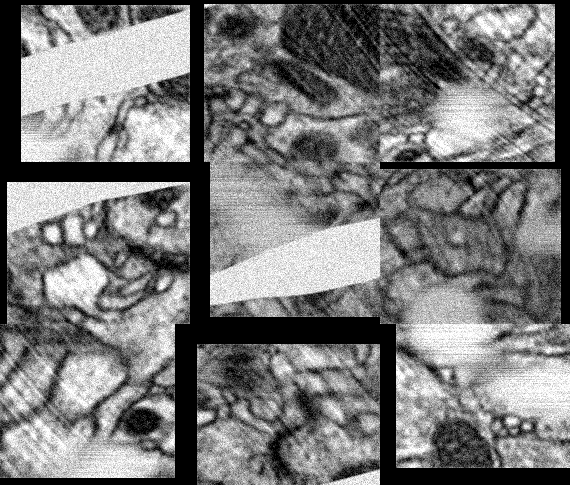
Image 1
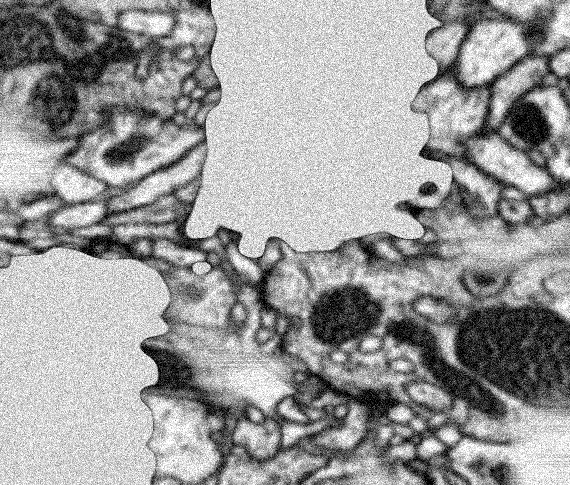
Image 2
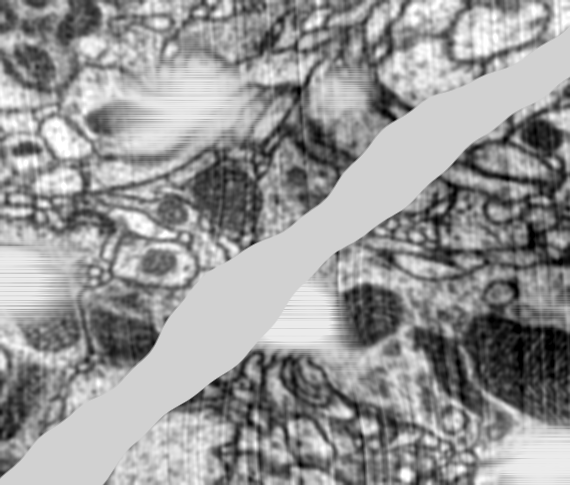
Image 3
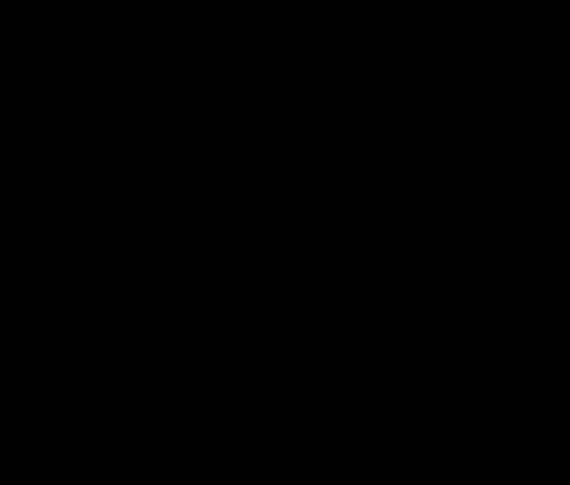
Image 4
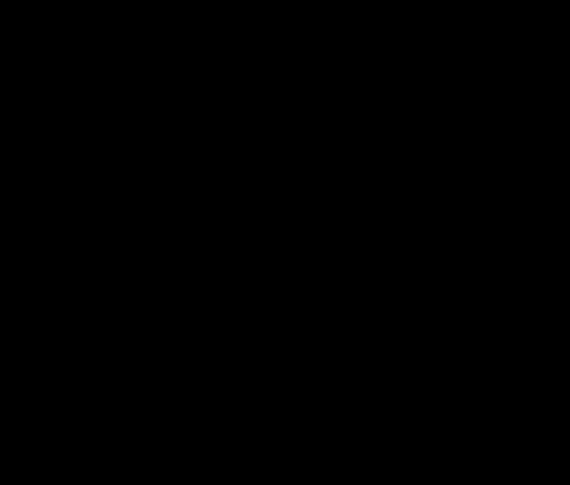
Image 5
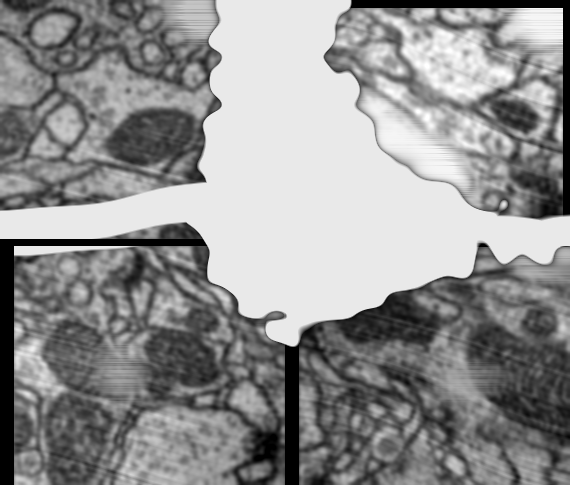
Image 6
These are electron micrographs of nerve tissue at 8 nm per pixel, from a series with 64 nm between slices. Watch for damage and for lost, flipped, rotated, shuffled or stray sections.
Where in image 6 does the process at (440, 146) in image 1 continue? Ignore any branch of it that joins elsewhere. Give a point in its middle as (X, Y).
(66, 124)

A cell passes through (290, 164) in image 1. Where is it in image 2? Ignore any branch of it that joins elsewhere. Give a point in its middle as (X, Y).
(486, 190)

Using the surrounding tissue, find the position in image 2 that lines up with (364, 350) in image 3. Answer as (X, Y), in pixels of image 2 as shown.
(345, 344)

